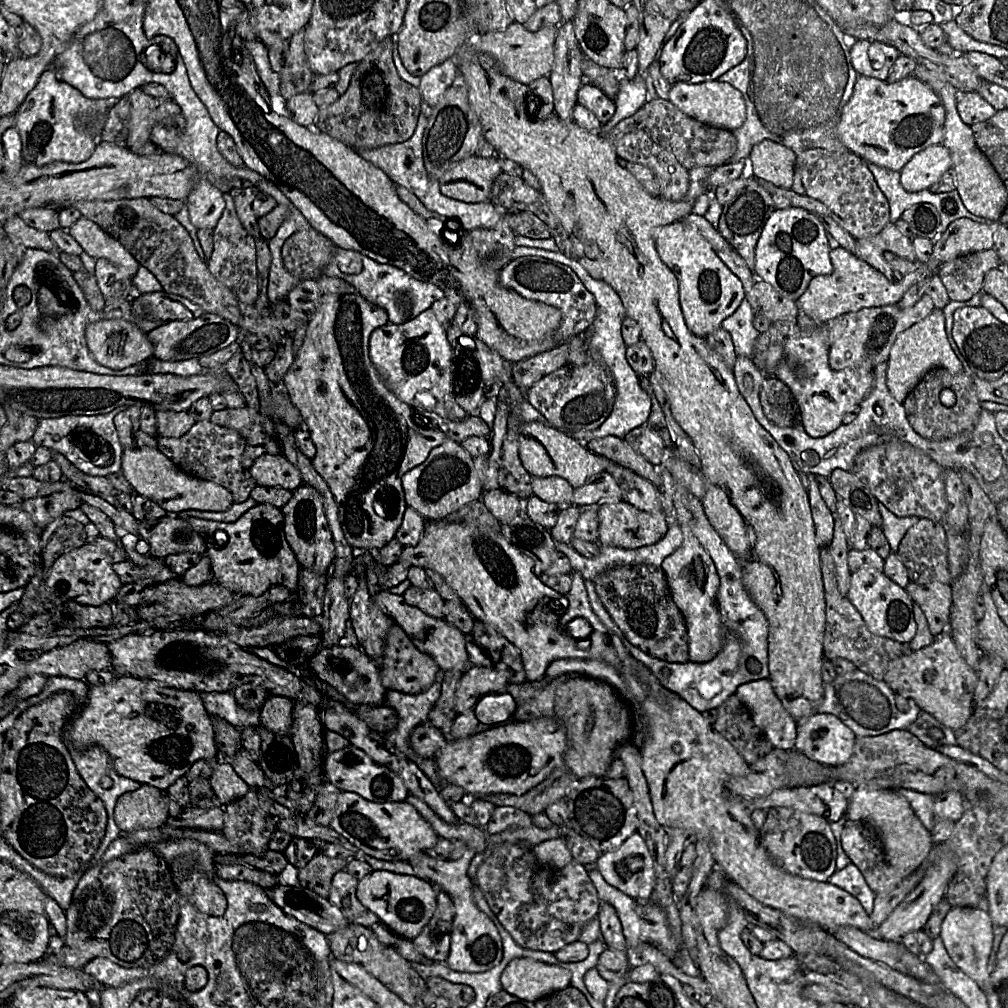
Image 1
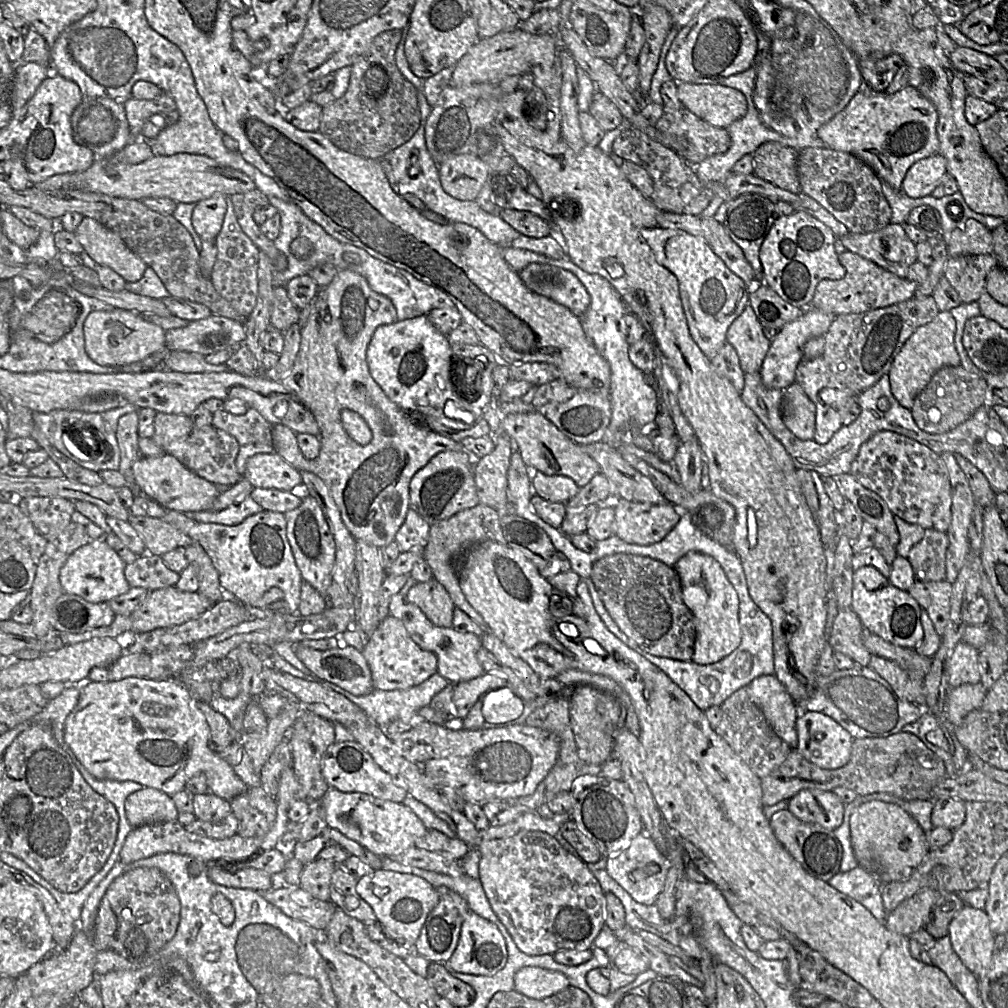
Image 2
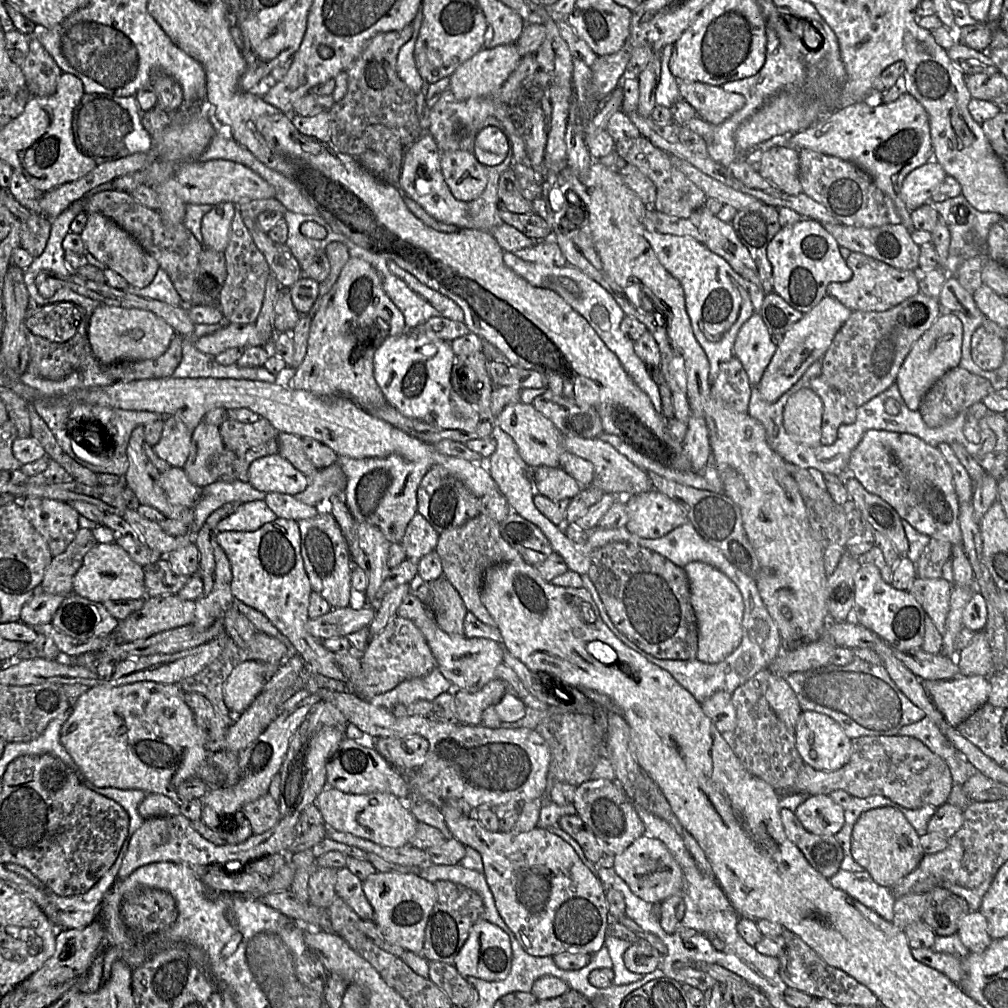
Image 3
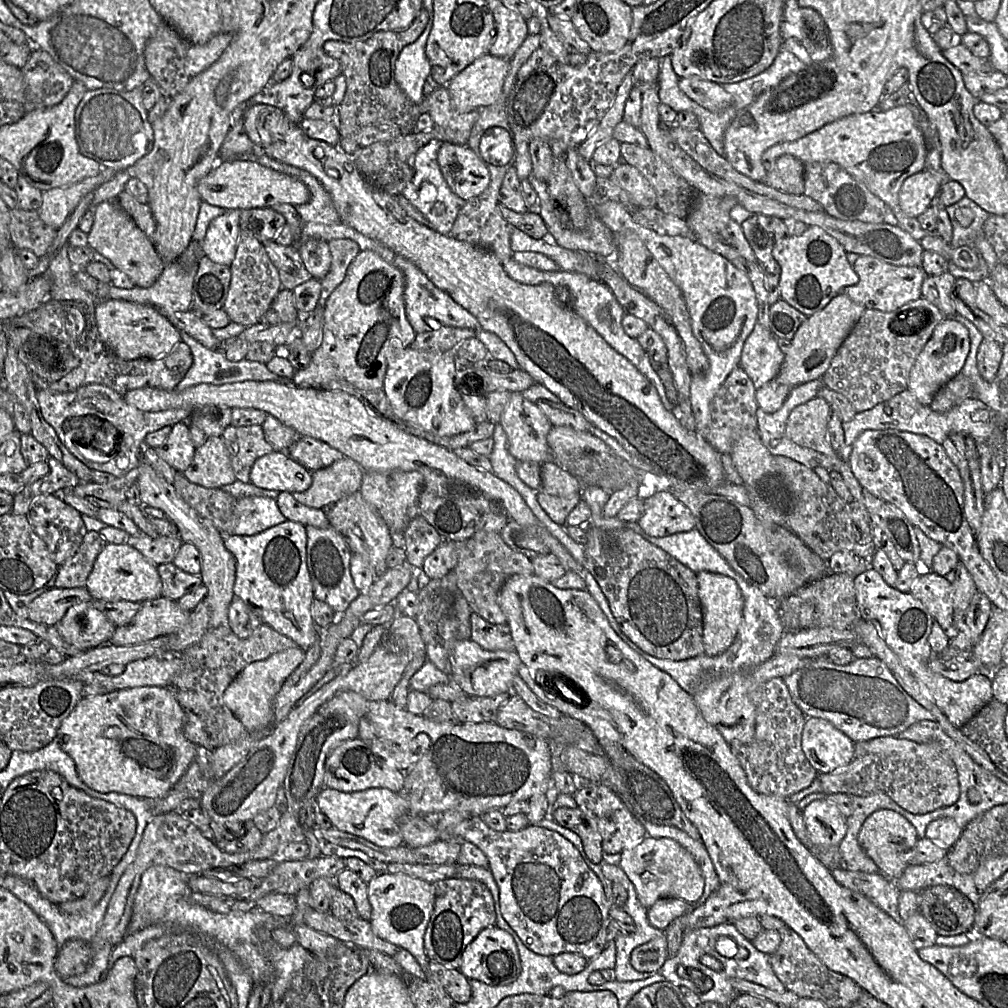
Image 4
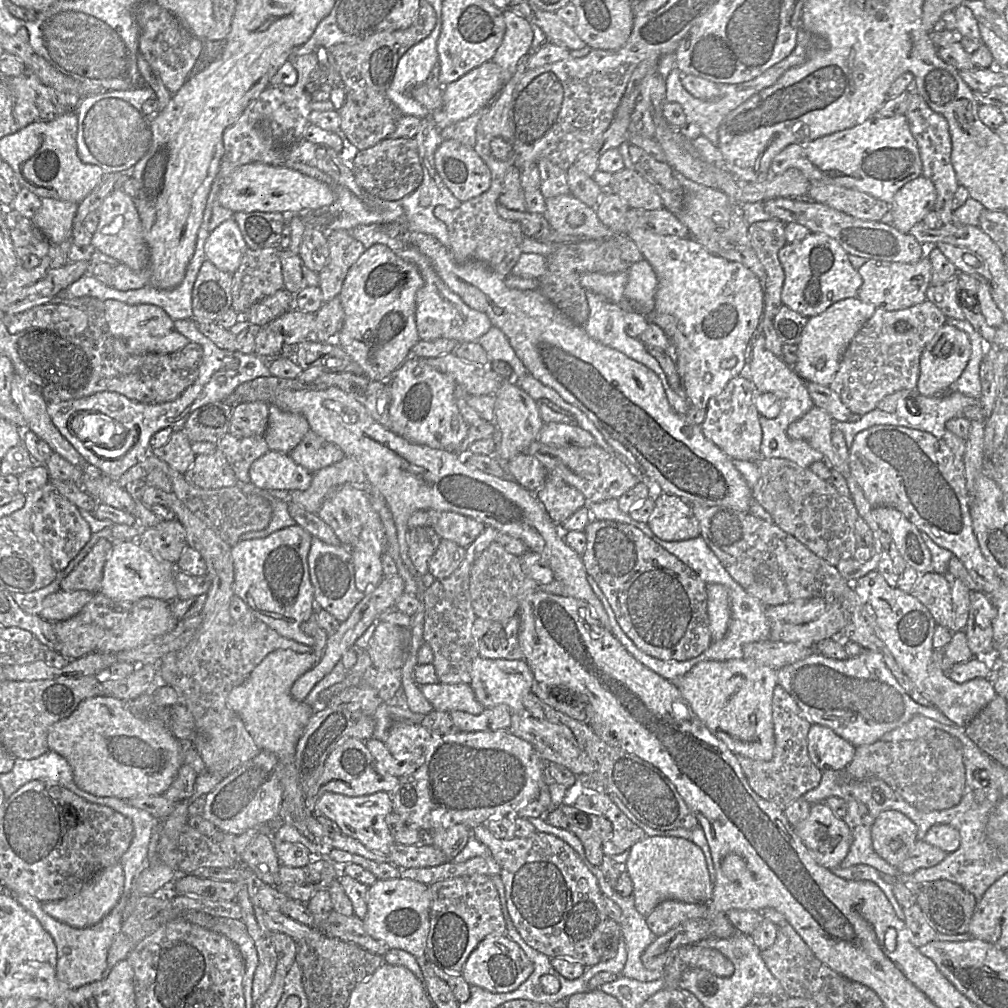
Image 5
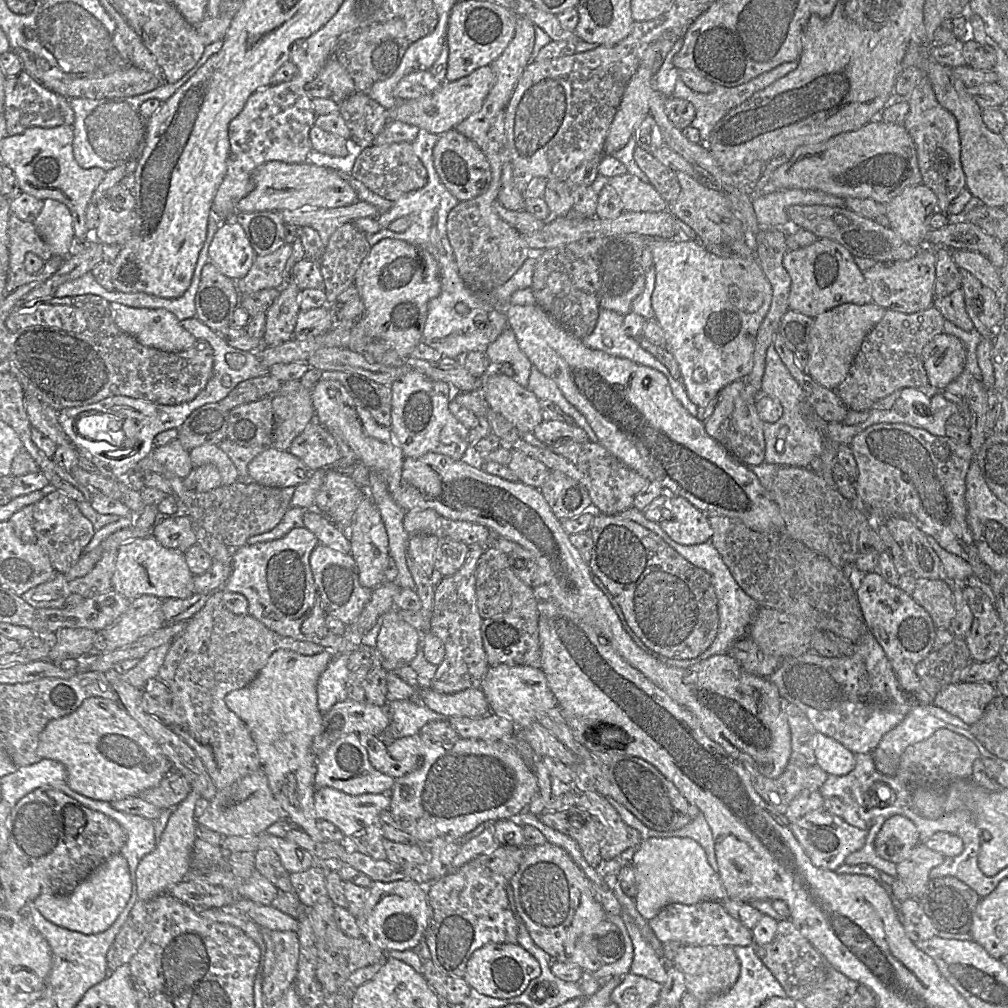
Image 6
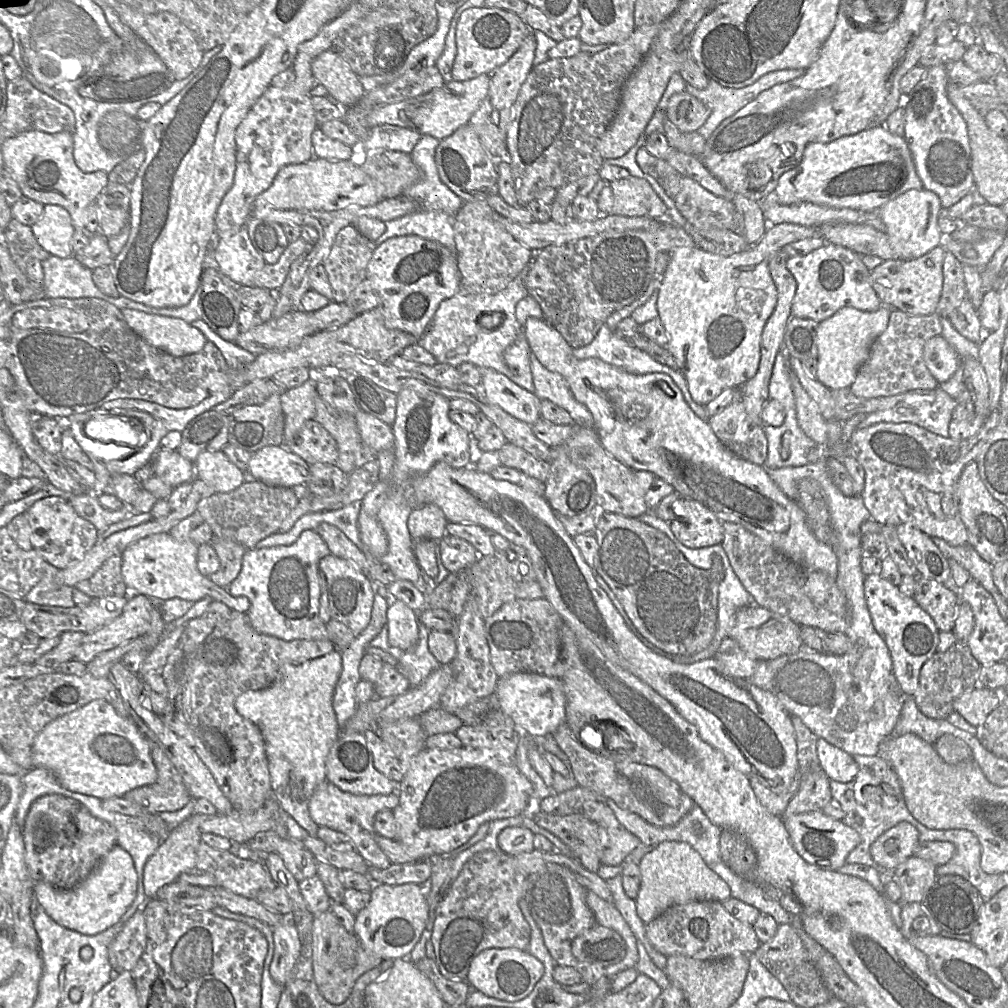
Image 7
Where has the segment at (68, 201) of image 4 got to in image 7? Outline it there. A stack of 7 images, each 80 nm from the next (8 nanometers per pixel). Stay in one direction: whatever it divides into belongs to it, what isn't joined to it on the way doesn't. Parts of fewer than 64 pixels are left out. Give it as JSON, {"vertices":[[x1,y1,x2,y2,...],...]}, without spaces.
{"vertices":[[47,204,39,220,32,226,39,244,51,255,69,258,74,255,72,238,76,232,70,213,62,206]]}

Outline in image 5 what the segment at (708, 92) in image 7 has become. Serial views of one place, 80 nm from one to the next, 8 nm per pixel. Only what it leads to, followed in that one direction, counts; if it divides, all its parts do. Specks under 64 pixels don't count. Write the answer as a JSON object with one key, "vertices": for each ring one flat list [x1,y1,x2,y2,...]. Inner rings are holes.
{"vertices":[[803,28,799,29,798,41,796,48,791,52,789,56,776,63,761,75,756,78,742,82,739,84,719,84,720,94,717,98,712,100,701,100,692,96,682,85,681,78,682,73,677,68,674,68,667,78,665,79,666,85,666,102,676,102,683,108,687,122,694,123,699,126,701,134,707,138,714,146,718,146,718,132,723,119,738,106,746,102,752,96,760,92,761,90,772,86,778,79,789,69,792,69,802,64,809,56,810,51,818,48,816,38,810,33,806,32],[803,39,811,41,811,46,803,46]]}

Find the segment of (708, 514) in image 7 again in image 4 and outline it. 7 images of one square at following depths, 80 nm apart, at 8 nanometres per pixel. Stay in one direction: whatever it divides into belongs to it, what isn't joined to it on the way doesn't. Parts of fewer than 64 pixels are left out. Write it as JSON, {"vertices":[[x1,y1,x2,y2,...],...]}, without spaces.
{"vertices":[[670,491,657,492,643,503,644,512,637,523,650,536,666,537,695,528,690,510]]}

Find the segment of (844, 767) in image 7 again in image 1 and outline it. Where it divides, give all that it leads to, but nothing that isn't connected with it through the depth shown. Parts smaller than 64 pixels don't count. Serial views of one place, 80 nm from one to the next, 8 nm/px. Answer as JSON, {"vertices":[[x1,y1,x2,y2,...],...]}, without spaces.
{"vertices":[[814,712,796,721,794,749,826,766,841,766,853,754,856,735,836,716]]}

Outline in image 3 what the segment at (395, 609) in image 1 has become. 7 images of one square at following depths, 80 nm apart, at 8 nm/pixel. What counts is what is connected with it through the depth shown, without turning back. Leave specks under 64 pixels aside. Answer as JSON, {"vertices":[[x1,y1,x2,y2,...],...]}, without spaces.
{"vertices":[[411,591,407,593,396,615,411,620,423,634,436,660,436,667,455,689,475,692,497,678,496,668,503,661,505,649,501,643,485,638,469,638,465,635,448,634,436,623,431,611]]}

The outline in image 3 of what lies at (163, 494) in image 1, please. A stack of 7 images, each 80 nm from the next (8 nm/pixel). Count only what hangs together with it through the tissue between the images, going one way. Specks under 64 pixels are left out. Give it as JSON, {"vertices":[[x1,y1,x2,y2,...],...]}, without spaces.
{"vertices":[[170,467,160,474,160,484,168,499,176,505,193,508,202,495,202,488,189,481,183,468]]}

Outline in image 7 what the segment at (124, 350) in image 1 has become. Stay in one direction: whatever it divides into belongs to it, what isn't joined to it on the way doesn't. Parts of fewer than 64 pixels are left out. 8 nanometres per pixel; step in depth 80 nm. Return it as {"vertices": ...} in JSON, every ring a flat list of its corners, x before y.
{"vertices":[[122,309,128,326,148,344,172,356,201,351,208,341,203,333,182,319]]}

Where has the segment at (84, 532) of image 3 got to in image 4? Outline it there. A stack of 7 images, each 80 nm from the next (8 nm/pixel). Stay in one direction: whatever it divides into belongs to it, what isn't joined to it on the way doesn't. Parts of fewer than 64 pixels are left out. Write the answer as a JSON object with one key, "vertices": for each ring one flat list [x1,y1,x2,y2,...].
{"vertices":[[87,531,75,555,58,566,56,575,46,585,64,589,85,587,95,560,106,544,99,532]]}

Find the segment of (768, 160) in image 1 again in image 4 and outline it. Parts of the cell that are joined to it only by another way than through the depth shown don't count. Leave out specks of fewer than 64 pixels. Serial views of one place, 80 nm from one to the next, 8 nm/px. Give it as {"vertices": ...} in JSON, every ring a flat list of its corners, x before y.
{"vertices":[[782,155,767,171,763,183,787,194,802,195,804,193,804,164,792,155]]}

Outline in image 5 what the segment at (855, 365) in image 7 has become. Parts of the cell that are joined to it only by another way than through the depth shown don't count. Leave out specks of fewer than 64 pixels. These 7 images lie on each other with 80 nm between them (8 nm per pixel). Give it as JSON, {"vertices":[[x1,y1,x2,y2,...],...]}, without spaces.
{"vertices":[[846,298,829,306,824,312,808,319,797,345,797,360,794,372,805,382,829,386,840,361,853,337,869,320,877,308,858,298]]}

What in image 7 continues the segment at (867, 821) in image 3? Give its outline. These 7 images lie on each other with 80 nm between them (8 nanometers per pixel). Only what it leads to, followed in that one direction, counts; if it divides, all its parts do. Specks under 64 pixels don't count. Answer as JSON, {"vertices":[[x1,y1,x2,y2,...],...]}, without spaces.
{"vertices":[[902,821,873,842,870,854,880,866,895,870,914,855,919,844,918,830,911,823]]}

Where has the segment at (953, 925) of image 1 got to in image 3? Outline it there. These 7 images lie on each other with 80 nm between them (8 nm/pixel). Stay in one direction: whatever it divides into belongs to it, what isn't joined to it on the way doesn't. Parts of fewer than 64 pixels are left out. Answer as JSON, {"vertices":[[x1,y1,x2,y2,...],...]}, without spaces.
{"vertices":[[970,911,963,917,956,933,962,944,971,952,982,952,992,942,987,931,987,920,980,911]]}

